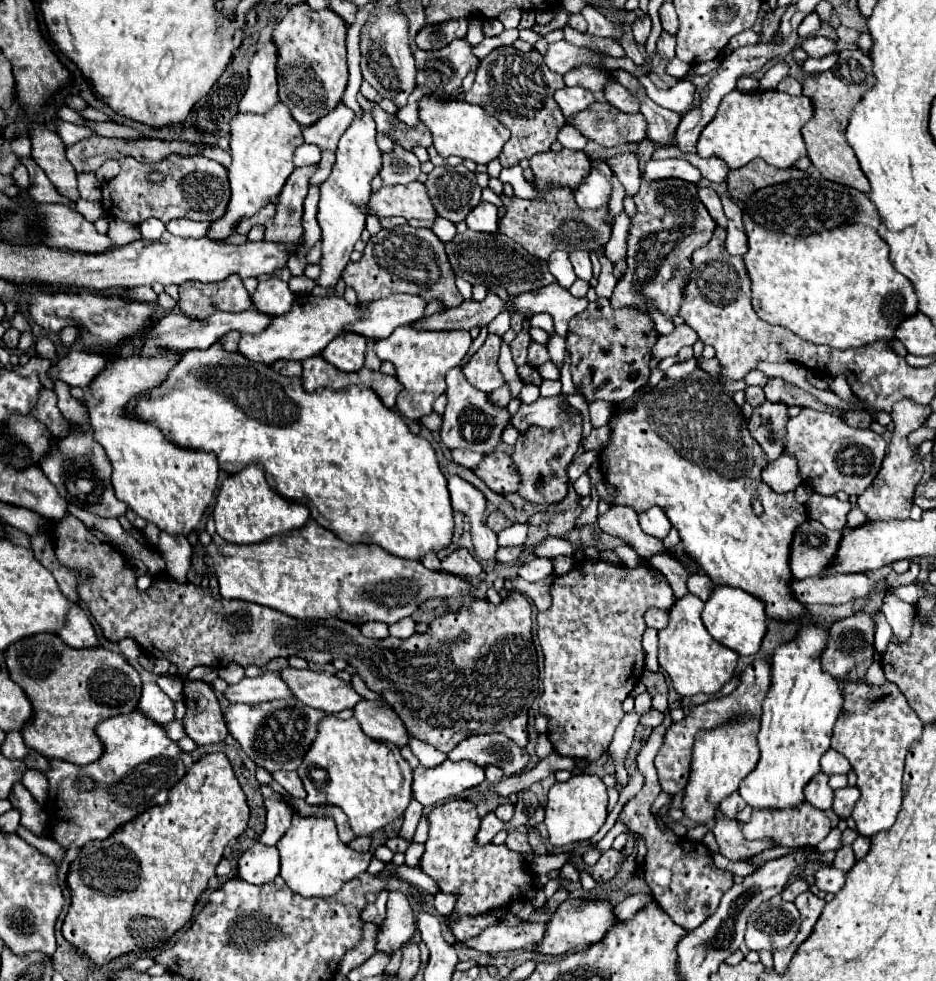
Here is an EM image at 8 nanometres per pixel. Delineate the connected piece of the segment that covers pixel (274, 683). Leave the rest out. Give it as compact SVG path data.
M266 671L258 677L244 677L240 683L230 685L226 691L226 699L230 703L256 705L274 699L292 699L292 695L280 673Z

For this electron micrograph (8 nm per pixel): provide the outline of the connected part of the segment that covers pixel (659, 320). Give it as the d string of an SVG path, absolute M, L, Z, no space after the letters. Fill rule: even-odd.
M648 303L648 307L650 307L650 315L652 315L654 323L656 323L658 333L660 333L660 335L670 335L670 331L674 331L674 323L672 323L672 321L668 321L662 313L658 313L658 311L654 309L654 305L652 305L652 303Z

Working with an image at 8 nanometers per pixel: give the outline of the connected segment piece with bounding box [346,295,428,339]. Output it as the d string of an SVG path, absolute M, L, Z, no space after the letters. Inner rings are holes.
M390 295L386 299L368 303L366 315L354 325L346 327L346 331L382 339L388 337L396 327L410 325L412 321L424 317L426 305L428 303L420 295Z

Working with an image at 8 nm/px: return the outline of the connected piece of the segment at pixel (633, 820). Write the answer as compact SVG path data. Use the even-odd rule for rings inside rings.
M644 671L642 675L642 683L646 685L646 691L652 695L652 707L662 711L666 715L666 721L652 729L652 733L656 733L656 737L650 737L648 743L642 747L640 755L638 755L638 769L640 773L644 775L644 787L642 791L632 797L624 811L620 813L618 821L606 834L606 836L596 844L591 844L586 847L579 847L574 850L574 853L583 855L585 851L589 849L597 849L601 852L607 851L612 847L612 844L616 837L621 833L628 830L638 833L644 837L646 841L646 847L648 847L648 855L646 855L646 867L644 867L644 877L646 877L646 883L650 885L652 889L652 897L656 899L656 903L672 917L674 923L678 923L680 927L684 927L686 931L692 931L696 929L698 925L702 925L710 915L714 915L714 911L718 909L718 903L722 899L722 895L732 887L732 875L726 873L726 871L720 871L718 867L714 867L714 861L712 861L712 853L698 841L690 841L686 837L676 837L674 833L664 833L658 829L656 825L656 819L652 815L652 805L656 801L656 797L662 793L660 789L660 783L658 783L658 777L656 777L656 769L654 769L654 757L662 745L662 739L664 739L664 731L672 725L672 719L668 717L668 685L666 685L666 677L658 671ZM658 869L668 869L672 879L668 885L658 885L652 881L652 875L658 871Z

